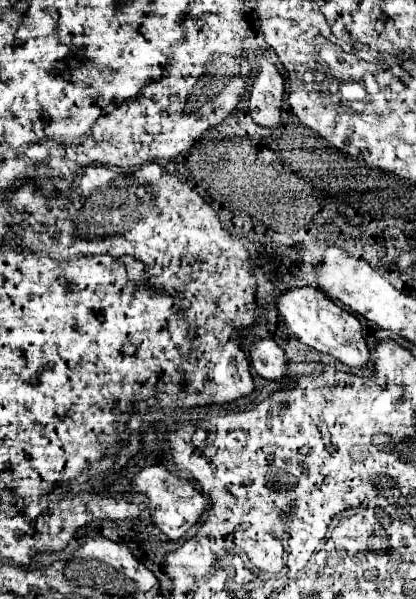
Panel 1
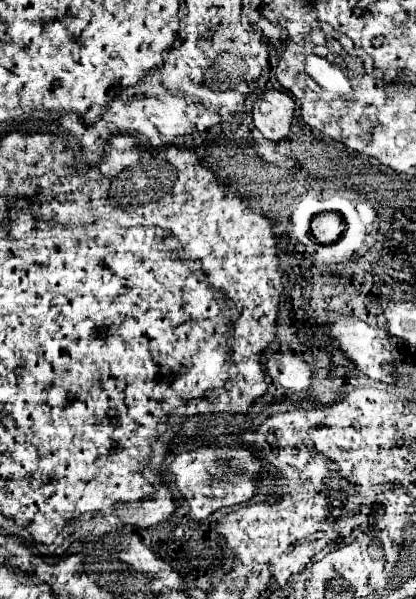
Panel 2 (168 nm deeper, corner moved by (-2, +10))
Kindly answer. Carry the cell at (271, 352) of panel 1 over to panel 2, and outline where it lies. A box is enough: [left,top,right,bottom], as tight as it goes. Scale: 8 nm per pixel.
[265,354,311,392]

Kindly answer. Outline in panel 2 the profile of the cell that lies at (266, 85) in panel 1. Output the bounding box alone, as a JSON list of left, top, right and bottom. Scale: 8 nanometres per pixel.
[253,90,295,142]

